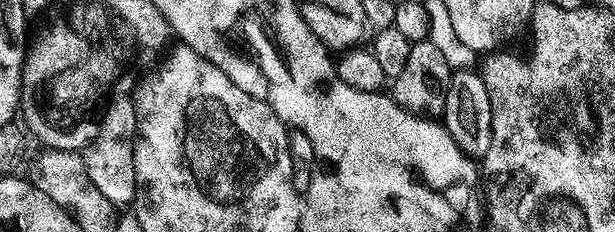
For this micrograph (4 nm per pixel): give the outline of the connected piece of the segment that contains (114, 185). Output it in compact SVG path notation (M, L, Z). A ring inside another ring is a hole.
M113 97L104 112L104 120L100 123L100 135L83 151L82 157L94 188L98 188L98 192L102 192L102 196L106 196L114 208L131 207L136 201L138 187L134 172L134 152L137 138L135 101L131 97Z

